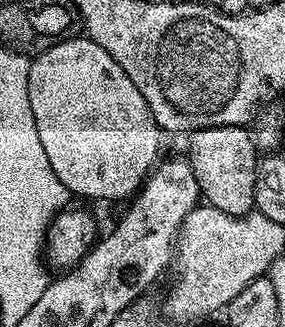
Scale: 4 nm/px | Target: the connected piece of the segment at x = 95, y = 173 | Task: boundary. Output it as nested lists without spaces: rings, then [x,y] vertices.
[[[77,36],[68,38],[64,42],[54,44],[54,48],[43,50],[41,54],[35,55],[28,63],[28,95],[30,96],[30,112],[34,112],[34,124],[38,124],[38,140],[42,140],[42,149],[46,152],[46,157],[50,159],[50,168],[54,168],[54,176],[66,184],[69,195],[80,198],[97,198],[100,202],[116,202],[119,198],[131,199],[139,191],[148,178],[150,171],[157,165],[158,157],[156,153],[160,150],[160,137],[162,131],[157,126],[142,92],[134,88],[134,80],[122,72],[122,64],[106,52],[93,38],[87,36]]]

